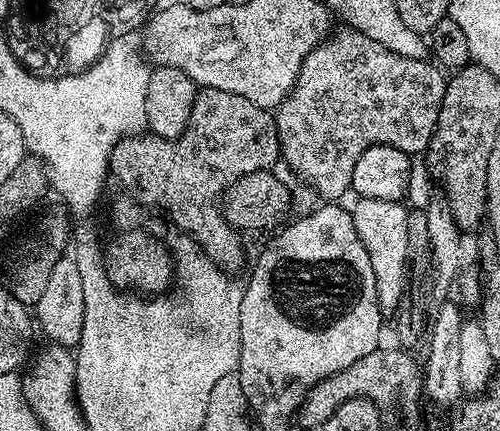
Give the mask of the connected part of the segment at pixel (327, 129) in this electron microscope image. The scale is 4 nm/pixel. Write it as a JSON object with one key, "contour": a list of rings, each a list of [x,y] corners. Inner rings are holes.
{"contour":[[[343,25],[340,31],[339,28],[332,30],[312,49],[309,57],[305,57],[293,89],[274,112],[280,156],[291,167],[292,176],[300,175],[312,192],[320,191],[327,201],[342,200],[339,198],[351,191],[353,165],[357,165],[365,149],[373,145],[393,145],[393,149],[401,149],[412,157],[418,156],[418,151],[419,154],[426,152],[437,125],[437,113],[441,113],[447,80],[448,76],[434,62],[401,57],[384,47],[373,46],[365,33],[350,25]],[[371,63],[383,67],[383,75],[387,78],[379,95],[379,115],[371,104]]]}

